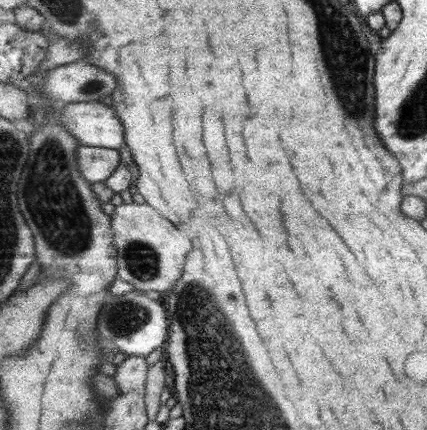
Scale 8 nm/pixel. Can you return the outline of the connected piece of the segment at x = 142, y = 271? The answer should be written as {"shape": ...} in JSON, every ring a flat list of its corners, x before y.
{"shape":[[134,201,116,207,113,224,119,248,119,278,133,284,138,291,156,290,163,295,169,292,182,276,186,254,192,250,190,240,146,203]]}

